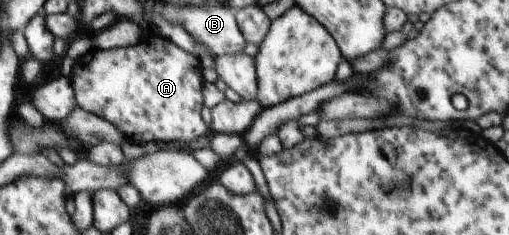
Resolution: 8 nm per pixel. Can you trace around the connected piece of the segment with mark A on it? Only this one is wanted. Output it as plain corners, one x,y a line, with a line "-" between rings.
147,34
137,46
91,49
75,61
69,79
77,106
119,128
128,141
137,144
188,143
210,133
210,128
201,117
204,106
202,70
202,62
196,56
163,36

